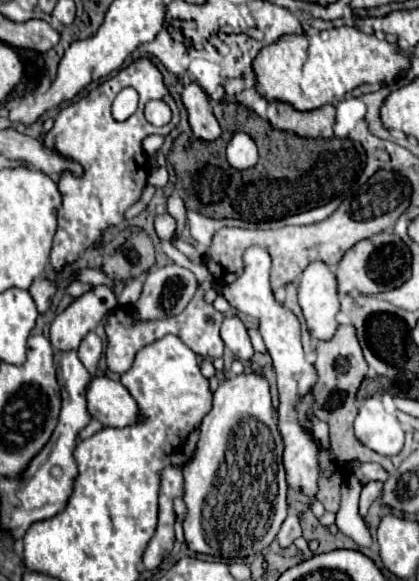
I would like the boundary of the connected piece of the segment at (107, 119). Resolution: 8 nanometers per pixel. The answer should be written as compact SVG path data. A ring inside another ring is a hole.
M146 58L132 62L128 68L120 70L82 100L60 110L54 128L44 136L44 146L58 150L58 154L66 160L80 162L84 174L74 176L68 170L60 174L58 190L62 196L62 206L58 210L58 232L50 252L52 270L62 272L68 264L76 262L90 244L98 240L104 228L122 222L124 212L140 198L148 180L148 156L142 150L142 140L150 134L166 136L178 124L178 120L180 112L164 86L160 70ZM124 86L132 86L140 94L140 104L132 118L126 122L116 122L110 114L110 106ZM154 98L164 100L172 110L172 122L160 128L152 126L144 118L144 106Z

